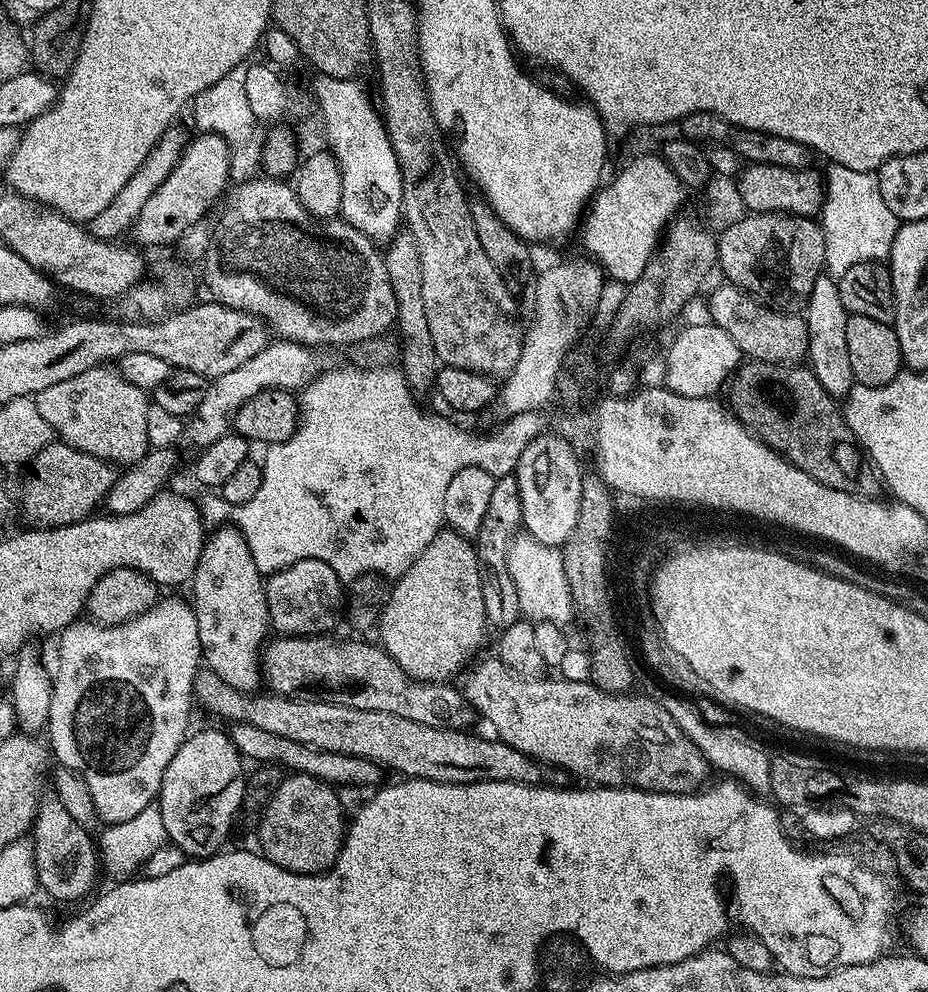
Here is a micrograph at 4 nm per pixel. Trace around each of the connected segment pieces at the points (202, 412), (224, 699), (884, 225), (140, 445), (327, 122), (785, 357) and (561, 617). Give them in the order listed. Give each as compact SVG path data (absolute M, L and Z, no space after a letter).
M279 338L273 339L258 354L254 354L254 358L250 358L250 362L242 362L242 366L238 366L238 370L230 370L230 374L222 374L215 377L209 383L206 394L202 398L202 402L198 406L198 410L192 413L186 424L186 436L190 441L193 440L197 444L197 449L203 450L210 447L214 442L218 442L222 437L229 435L230 425L236 411L246 403L250 398L254 398L258 393L264 392L268 388L283 388L285 390L303 390L304 387L312 380L316 379L322 371L320 360L313 349L308 348L304 344L295 344L289 340Z
M209 670L197 671L195 703L232 724L258 726L258 730L294 738L294 742L302 742L309 748L361 756L377 766L393 768L401 777L414 780L433 780L439 784L477 784L493 780L535 785L543 781L540 779L545 769L537 761L499 738L487 740L484 736L471 736L473 733L468 730L426 726L382 710L355 709L347 702L335 704L332 700L296 700L300 698L295 695L258 695L255 691L240 692Z
M833 163L828 168L820 225L824 231L825 271L837 280L860 262L885 261L900 221L882 198L875 173L852 171L849 167Z
M112 366L91 368L66 382L46 386L35 397L38 414L46 418L53 433L63 443L77 448L113 466L129 466L139 462L149 452L146 438L146 410L150 396L145 389L126 382Z
M320 76L317 81L316 96L320 99L320 116L324 119L324 132L328 135L327 147L335 156L342 174L340 216L371 240L387 242L402 224L402 178L381 113L374 100L372 105L359 79L339 80Z
M727 282L721 285L710 296L709 319L732 337L741 355L768 364L791 365L801 363L807 357L807 326L799 313L771 308L736 285Z
M527 534L517 535L507 553L508 573L518 590L521 613L533 622L568 626L574 613L570 582L564 569L564 554L559 547L543 544Z

